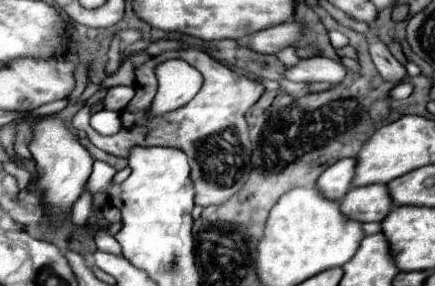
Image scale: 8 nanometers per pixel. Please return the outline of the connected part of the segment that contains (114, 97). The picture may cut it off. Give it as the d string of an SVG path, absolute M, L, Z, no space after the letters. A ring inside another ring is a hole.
M110 87L106 89L106 97L102 103L104 103L104 109L122 111L132 97L134 97L134 87Z

